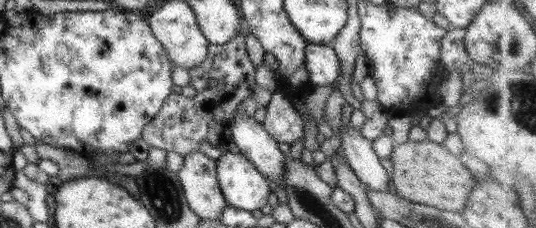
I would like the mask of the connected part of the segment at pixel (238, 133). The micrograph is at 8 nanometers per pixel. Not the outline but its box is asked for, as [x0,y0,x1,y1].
[231,108,286,185]

